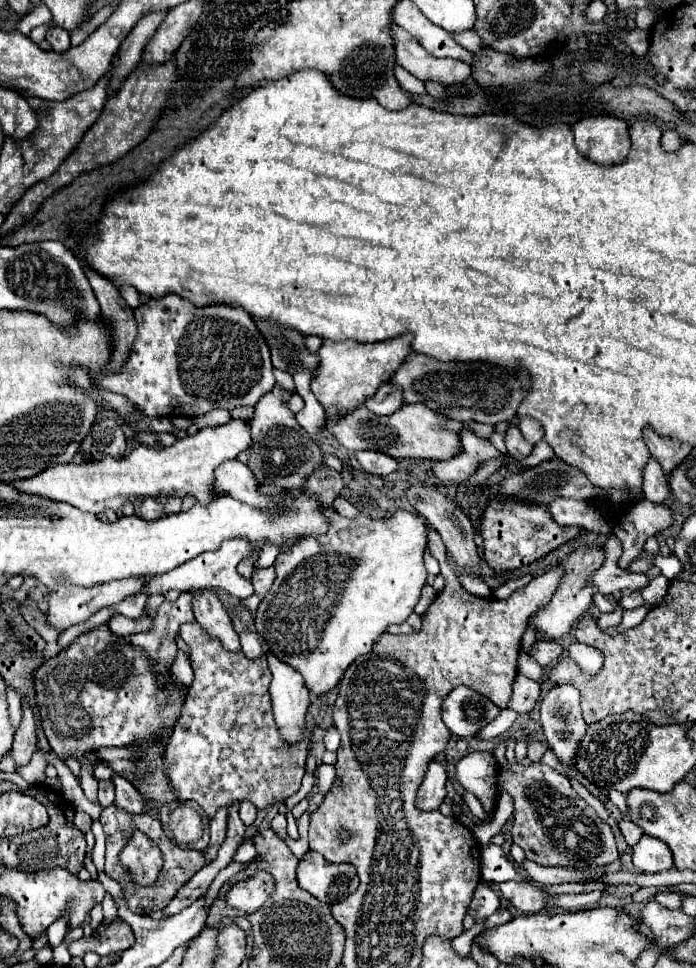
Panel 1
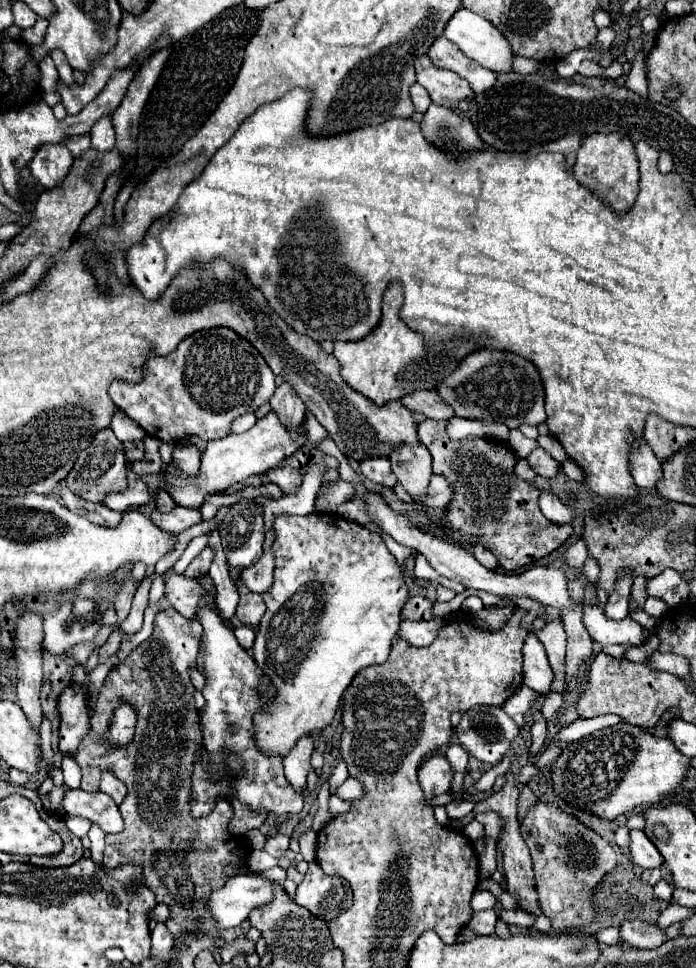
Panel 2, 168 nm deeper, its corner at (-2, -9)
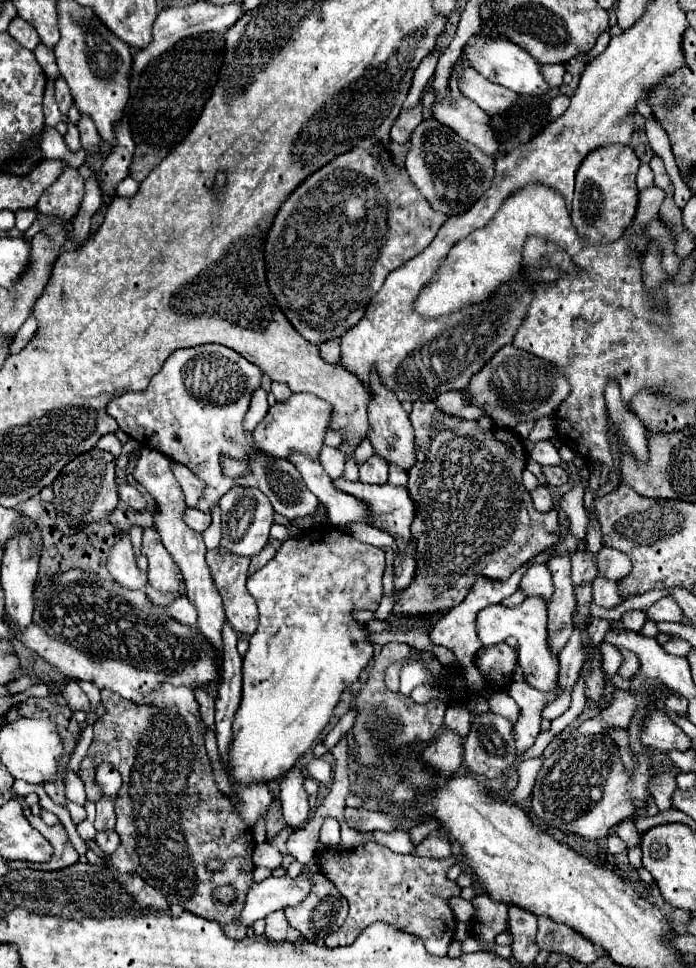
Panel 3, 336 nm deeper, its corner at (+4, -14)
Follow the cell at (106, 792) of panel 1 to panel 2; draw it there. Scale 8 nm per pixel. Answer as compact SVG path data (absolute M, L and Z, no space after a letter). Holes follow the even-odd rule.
M82 789L66 791L62 799L62 809L66 815L80 815L100 825L104 833L118 833L122 831L124 823L118 813L118 805L114 799L102 791L86 793Z

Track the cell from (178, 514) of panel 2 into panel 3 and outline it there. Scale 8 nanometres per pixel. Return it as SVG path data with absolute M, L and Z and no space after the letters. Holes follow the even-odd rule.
M188 508L186 514L184 514L184 522L186 522L192 530L196 530L196 532L204 532L204 530L210 526L212 518L210 518L210 514L204 514L204 512L200 512L200 510Z

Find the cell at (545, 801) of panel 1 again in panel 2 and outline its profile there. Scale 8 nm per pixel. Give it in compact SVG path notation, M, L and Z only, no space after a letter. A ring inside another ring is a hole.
M536 801L522 825L522 837L530 849L534 863L534 879L542 913L550 917L556 931L568 931L592 921L592 887L618 865L618 857L594 829L586 827L574 815L564 813L556 803Z

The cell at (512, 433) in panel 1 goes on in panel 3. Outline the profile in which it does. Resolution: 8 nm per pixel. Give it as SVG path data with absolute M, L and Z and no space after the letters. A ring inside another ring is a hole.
M544 466L542 468L550 486L562 486L568 482L568 474L560 466Z

